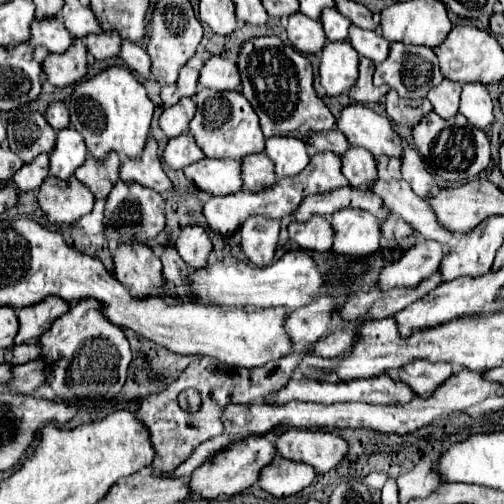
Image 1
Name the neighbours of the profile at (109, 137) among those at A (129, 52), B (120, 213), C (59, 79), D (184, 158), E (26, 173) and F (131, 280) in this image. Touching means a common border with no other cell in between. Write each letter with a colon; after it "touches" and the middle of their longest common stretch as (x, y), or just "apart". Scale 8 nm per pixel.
A: touches (133, 72)
B: apart
C: touches (78, 83)
D: apart
E: apart
F: apart

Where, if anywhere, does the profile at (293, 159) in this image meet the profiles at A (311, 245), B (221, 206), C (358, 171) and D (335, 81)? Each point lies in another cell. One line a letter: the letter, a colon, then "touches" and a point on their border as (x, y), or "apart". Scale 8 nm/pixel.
A: apart
B: touches (300, 171)
C: apart
D: apart

